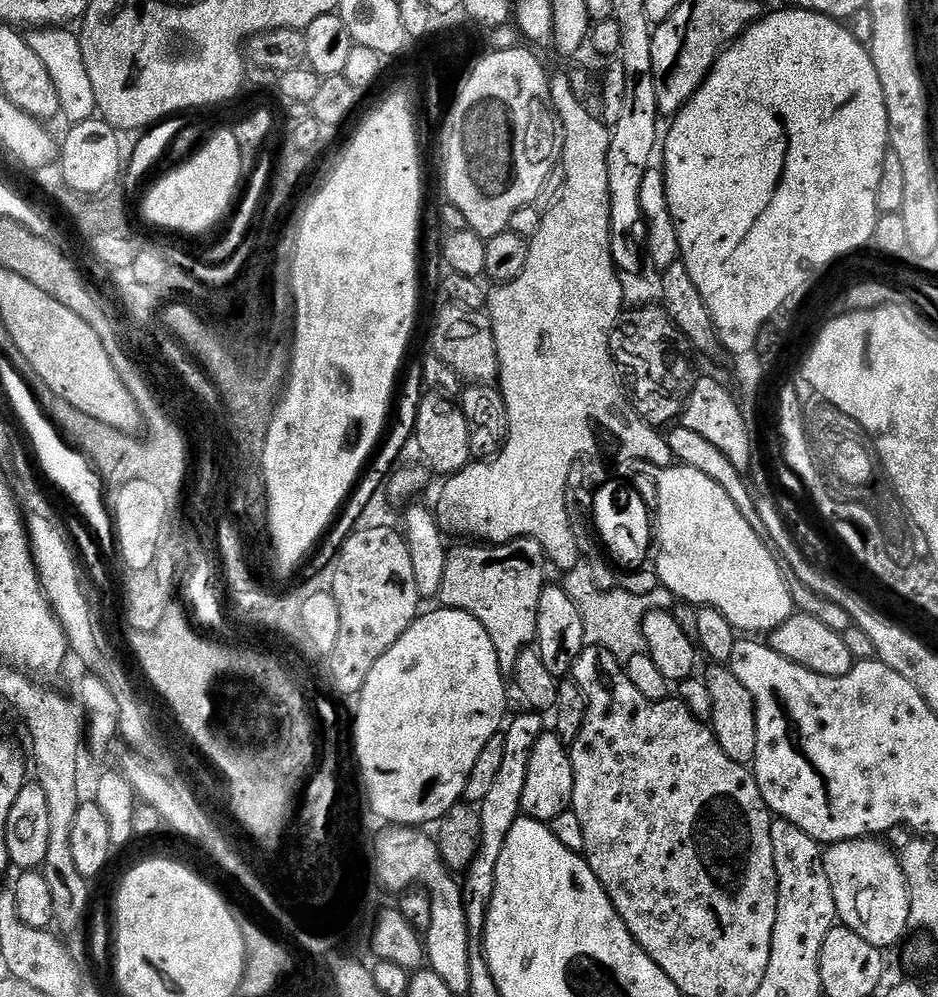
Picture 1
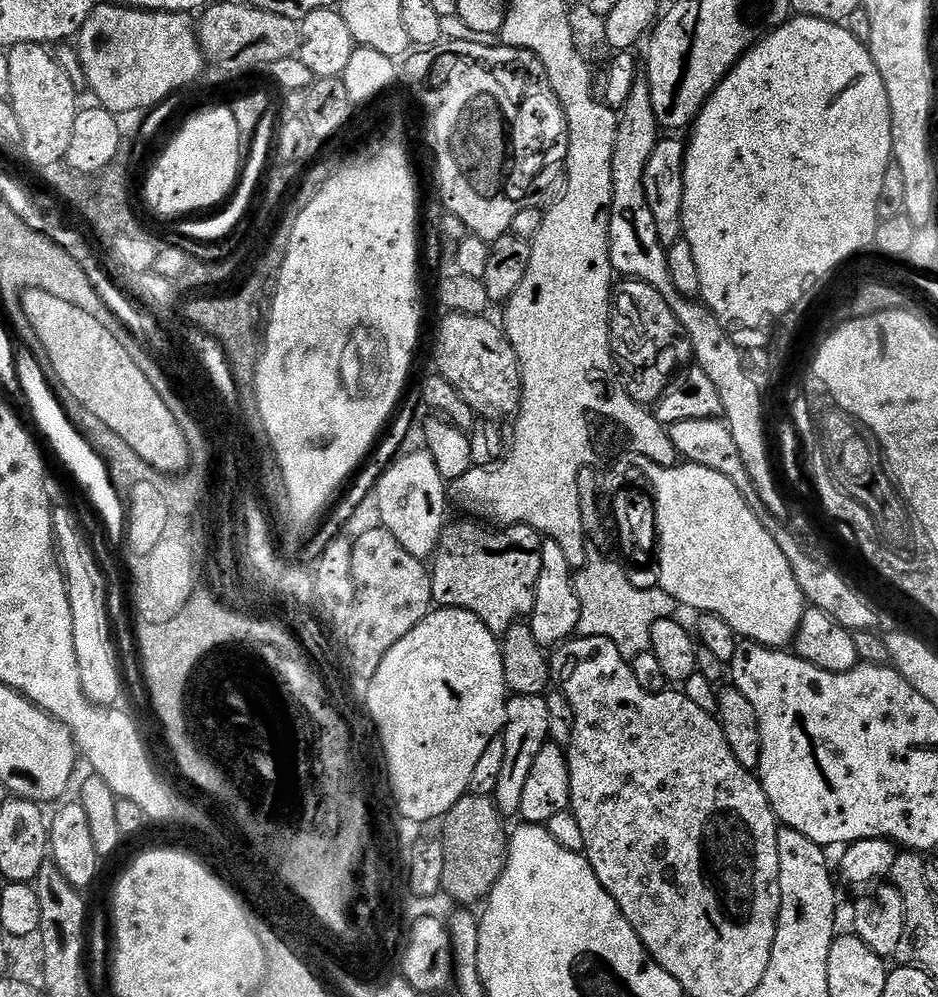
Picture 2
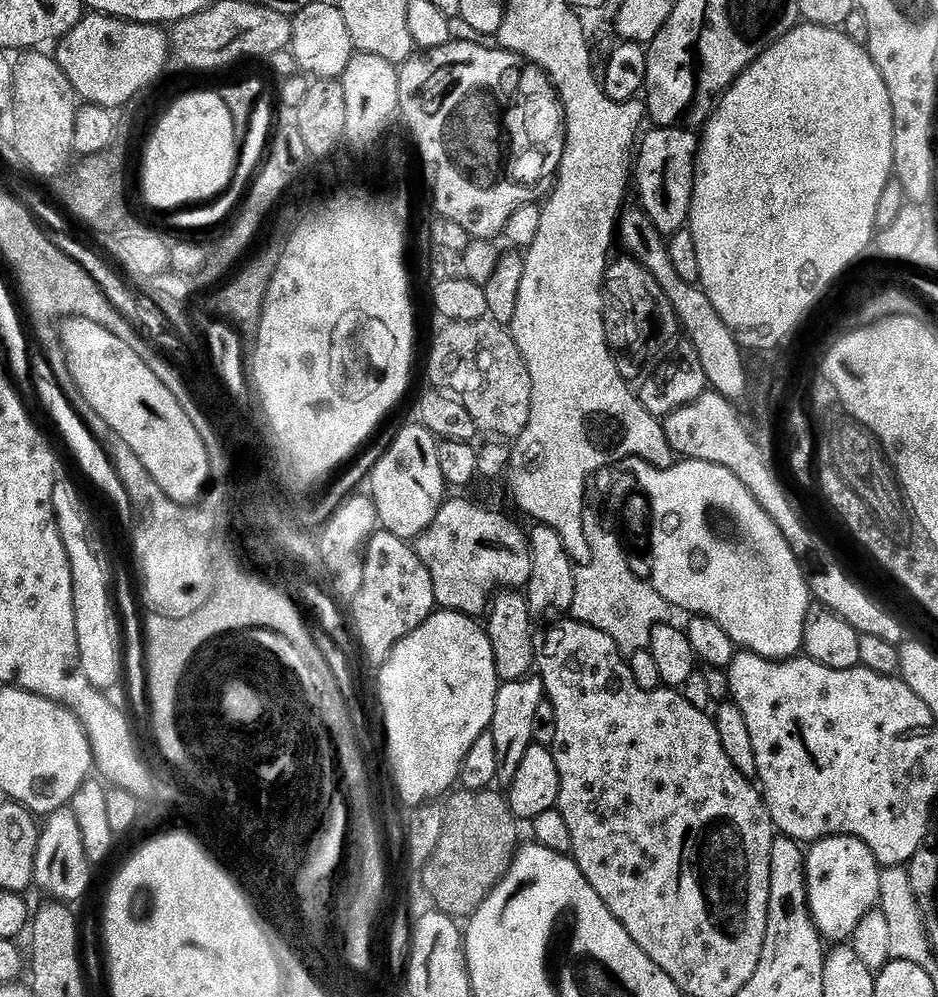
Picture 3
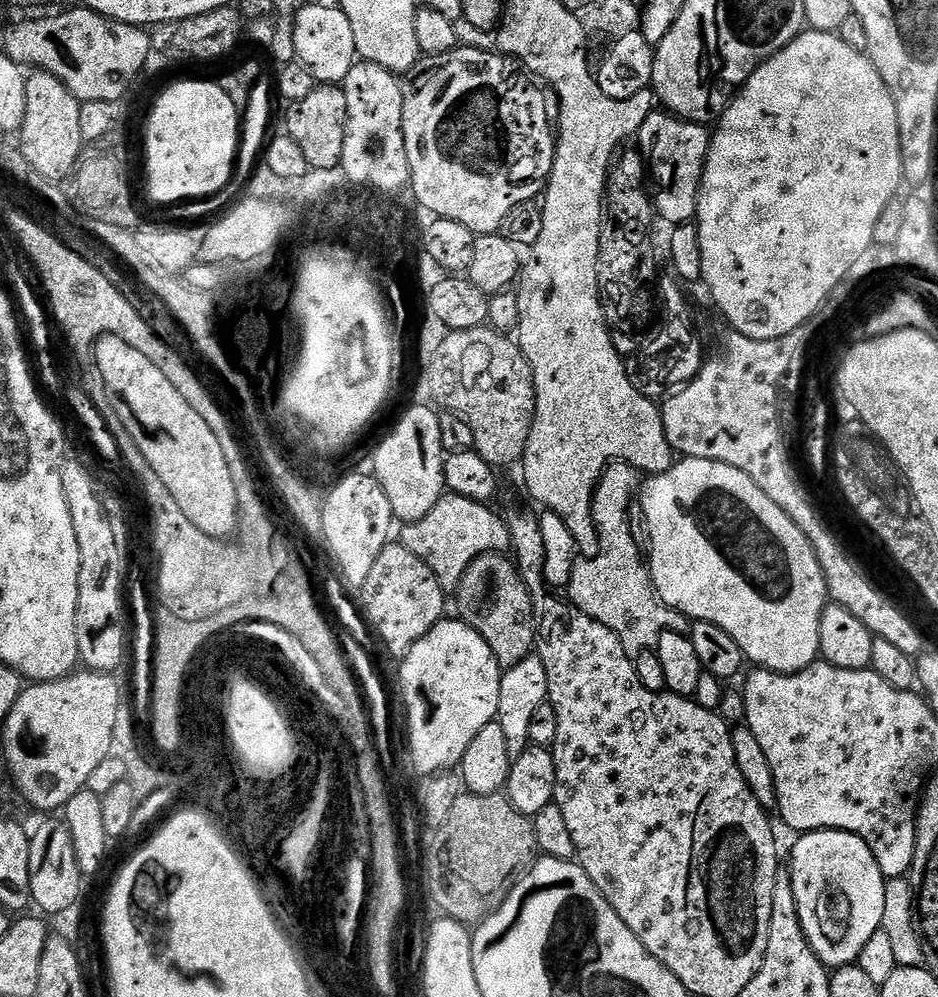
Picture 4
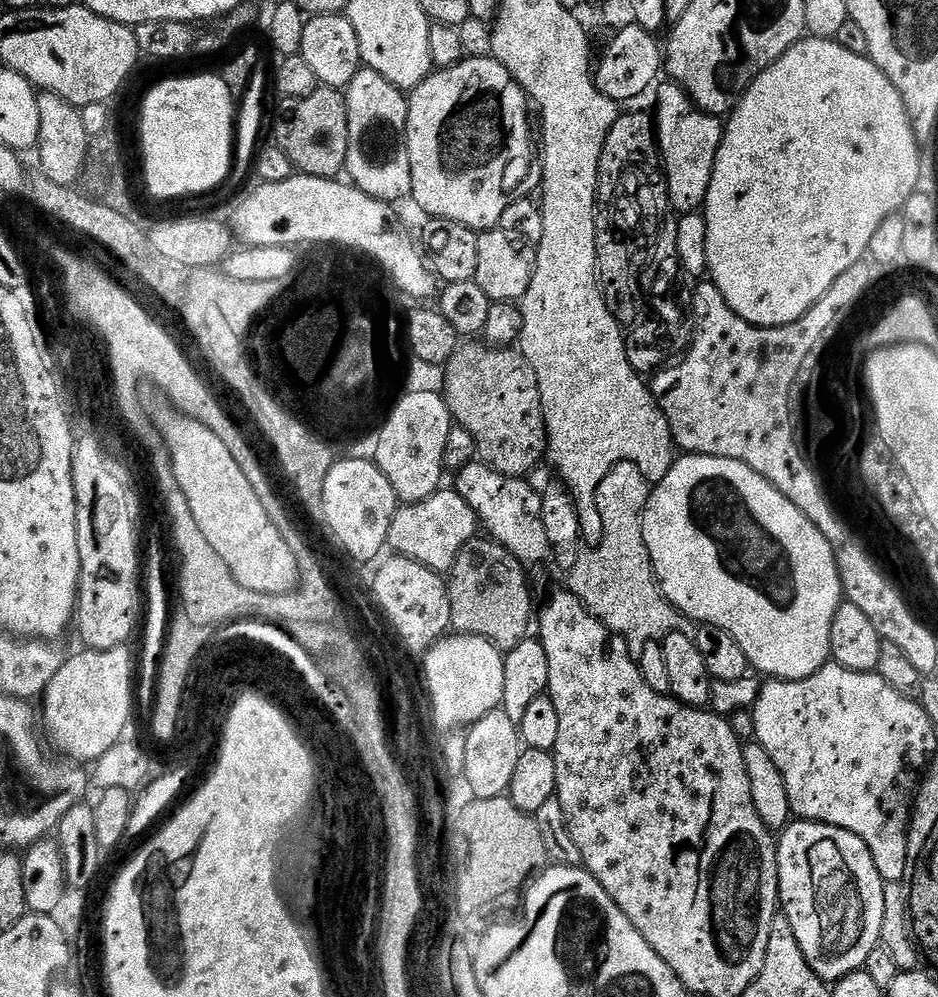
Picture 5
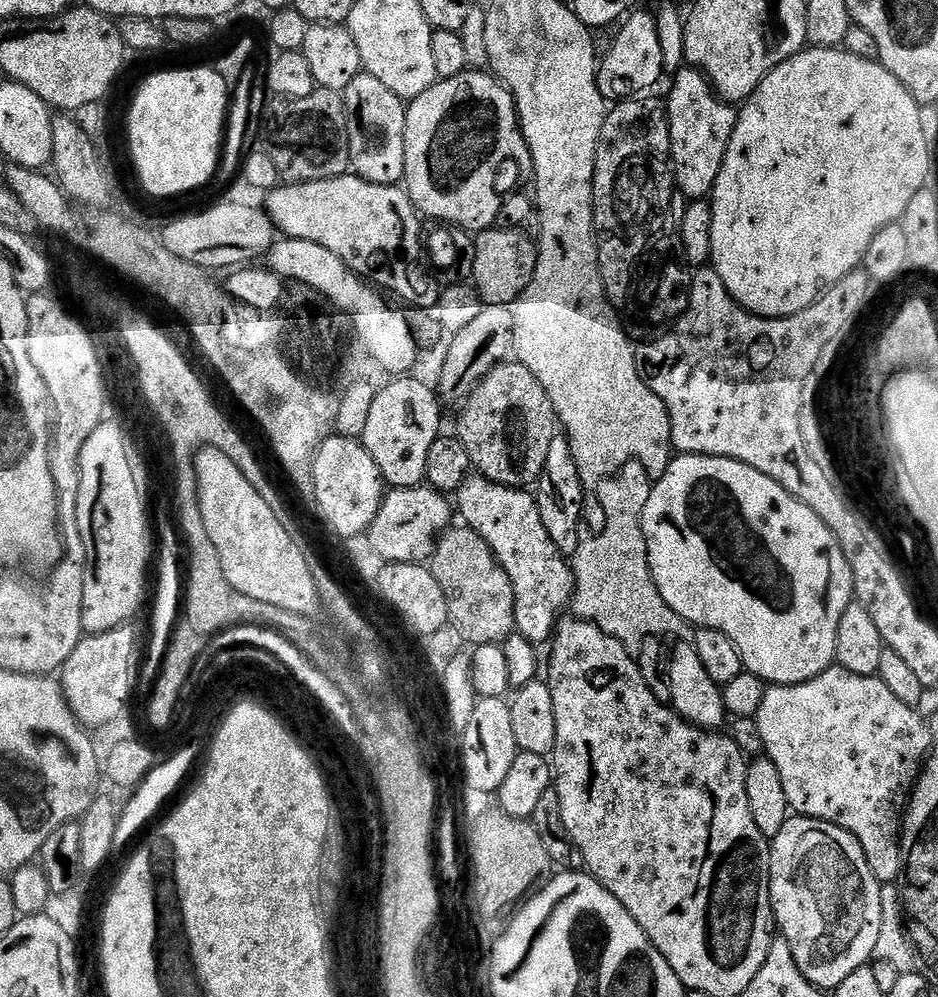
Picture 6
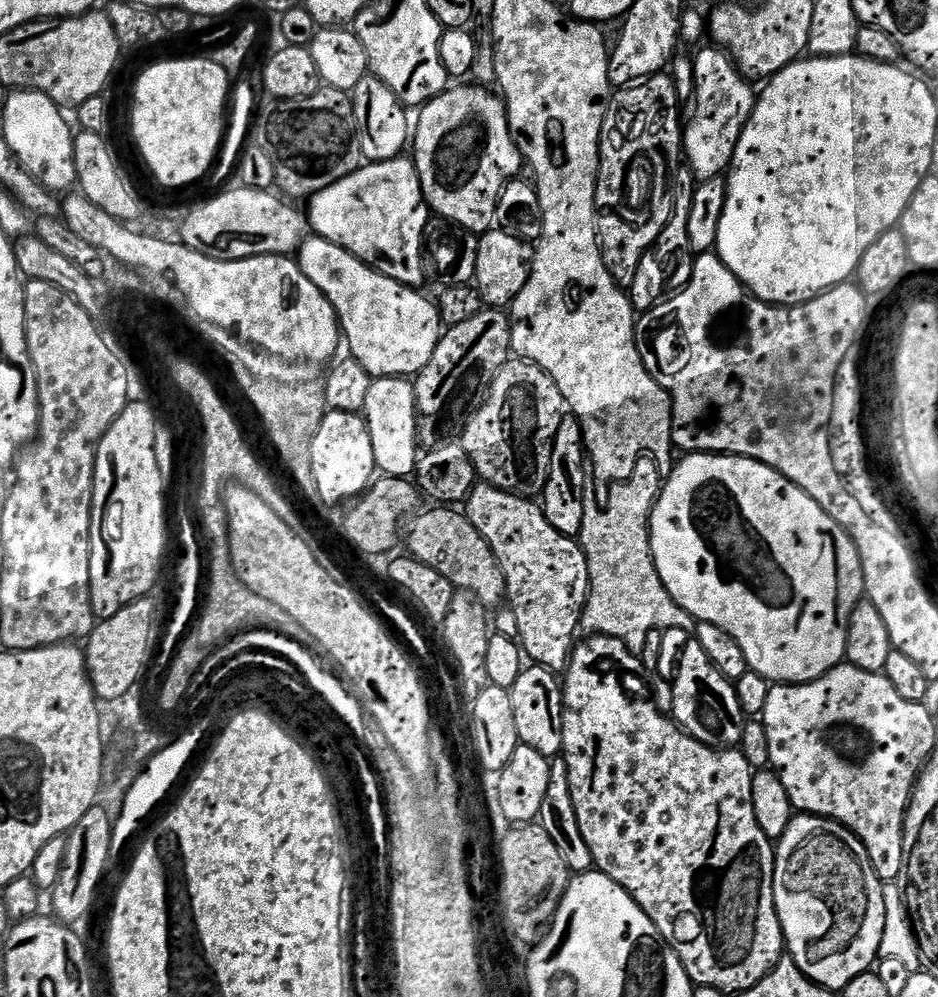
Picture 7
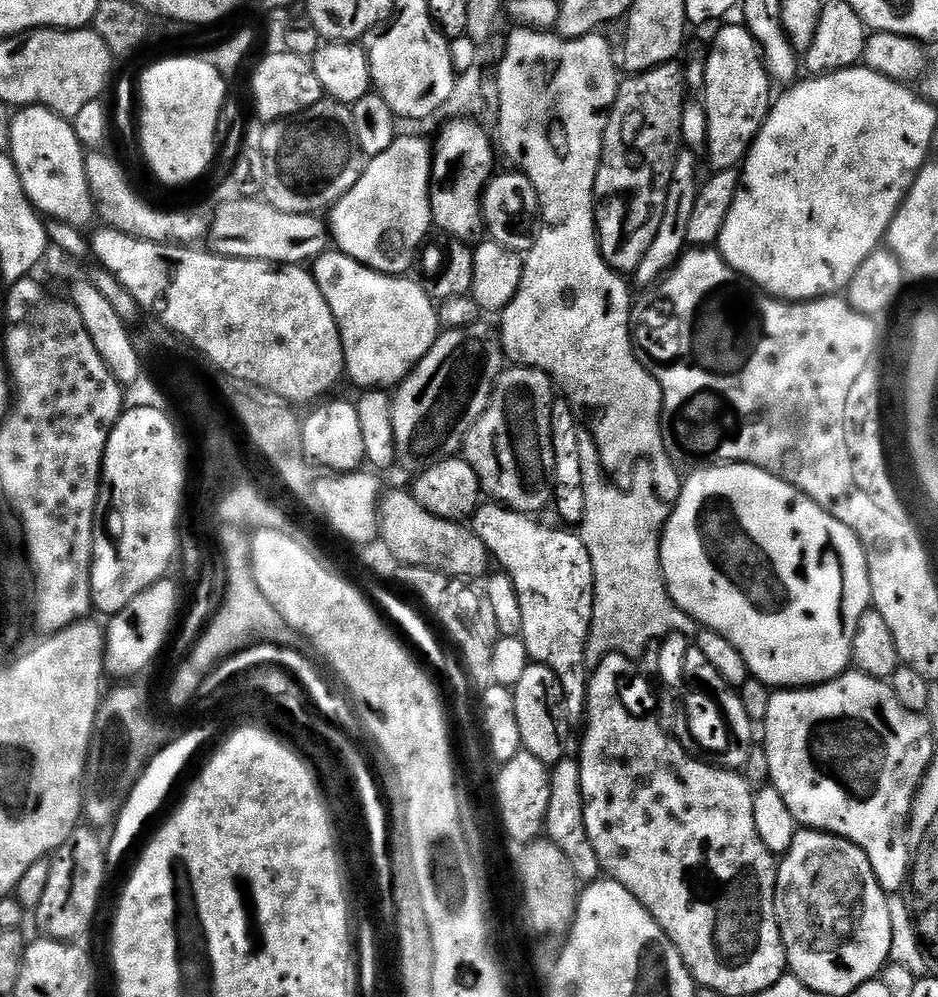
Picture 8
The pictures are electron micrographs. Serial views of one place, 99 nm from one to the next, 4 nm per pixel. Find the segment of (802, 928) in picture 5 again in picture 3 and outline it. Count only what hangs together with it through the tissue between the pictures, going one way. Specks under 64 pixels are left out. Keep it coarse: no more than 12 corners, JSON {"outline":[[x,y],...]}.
{"outline":[[866,842],[807,849],[812,921],[847,941],[880,903],[882,865]]}

